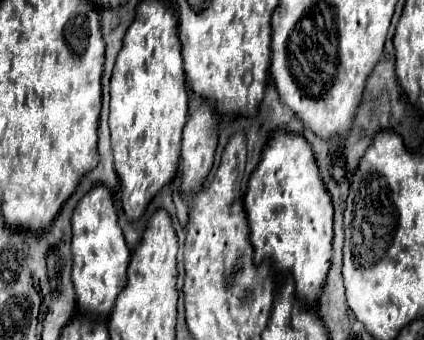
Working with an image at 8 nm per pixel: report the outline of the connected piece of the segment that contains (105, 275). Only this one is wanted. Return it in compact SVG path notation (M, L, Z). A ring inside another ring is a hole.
M103 184L95 186L81 198L73 214L73 284L77 292L77 306L91 318L107 318L115 306L117 294L125 288L127 266L131 252L119 228L119 218L113 206L111 190Z

